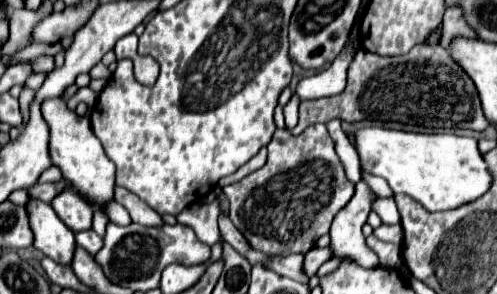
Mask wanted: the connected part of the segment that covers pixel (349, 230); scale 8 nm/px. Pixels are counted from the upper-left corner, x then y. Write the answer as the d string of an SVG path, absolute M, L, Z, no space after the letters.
M360 180L350 204L346 204L332 222L330 248L334 250L334 256L352 256L364 268L378 266L378 256L366 246L362 234L362 226L372 212L374 200L376 194L372 192L372 188L364 180Z

